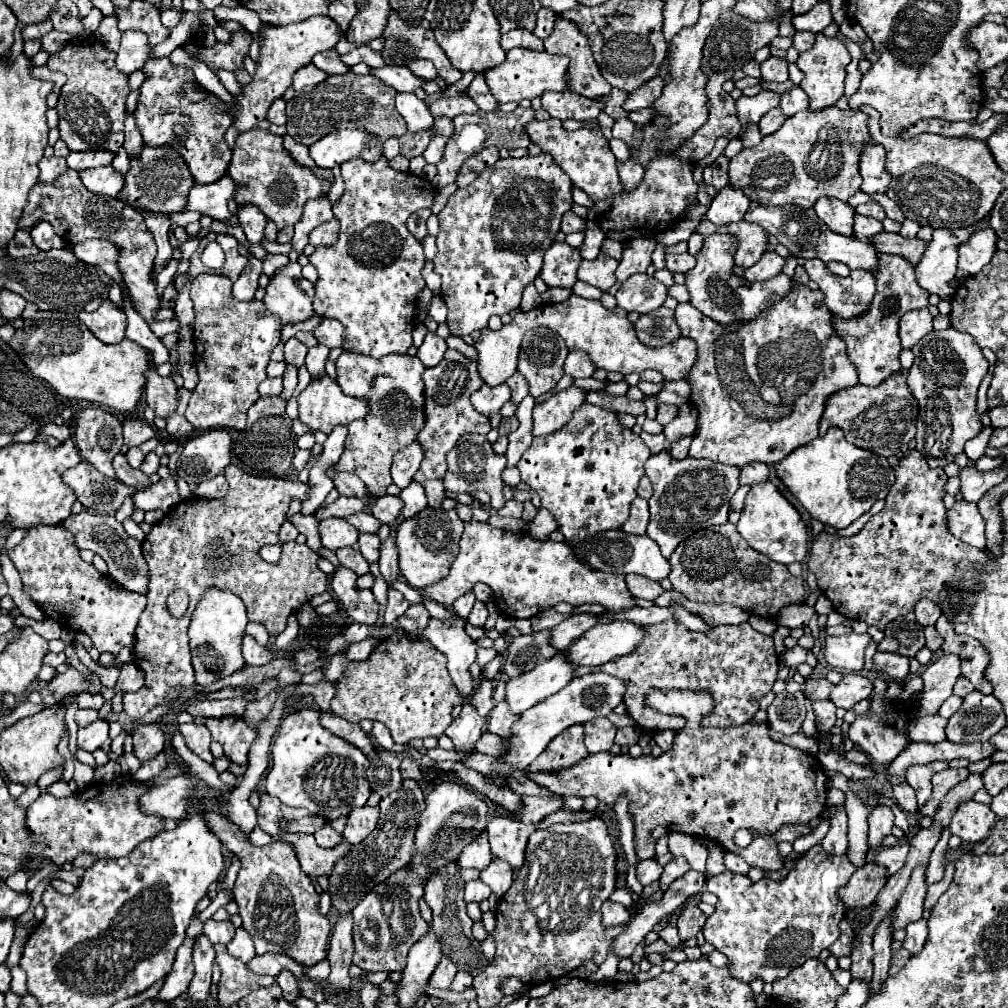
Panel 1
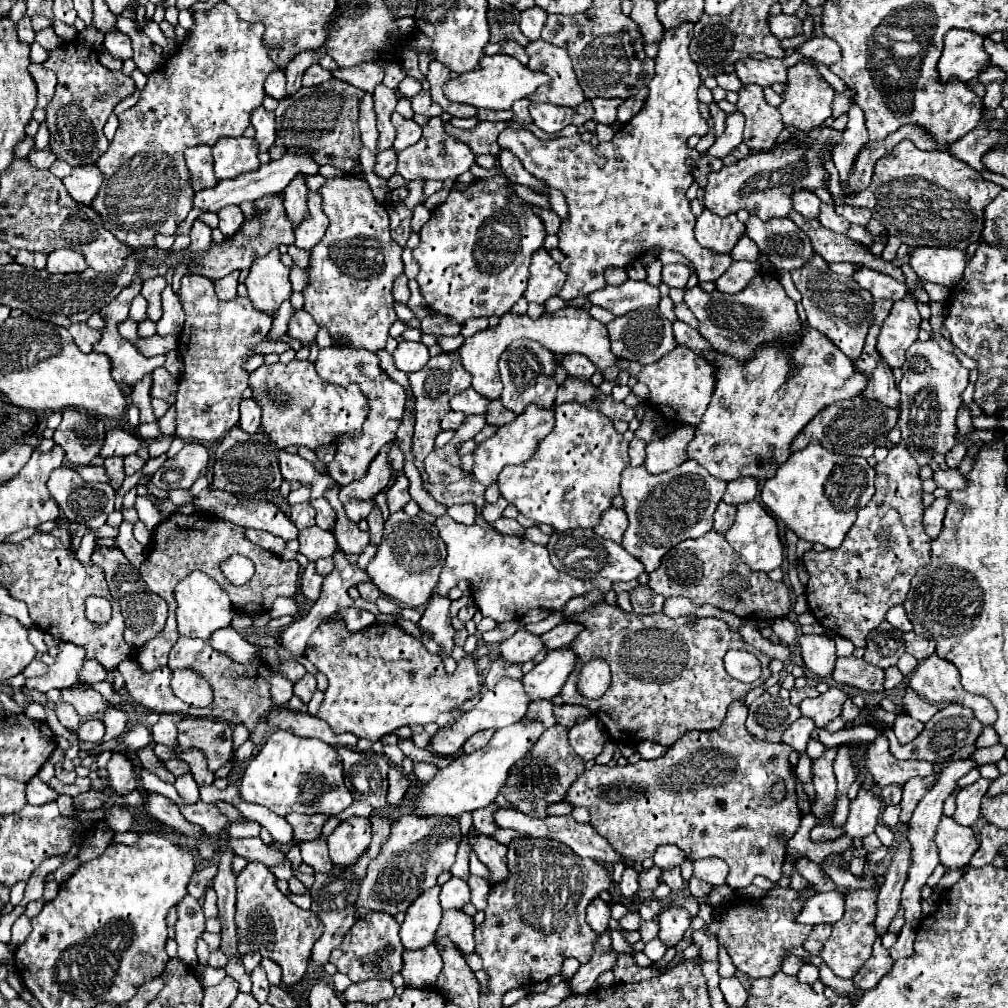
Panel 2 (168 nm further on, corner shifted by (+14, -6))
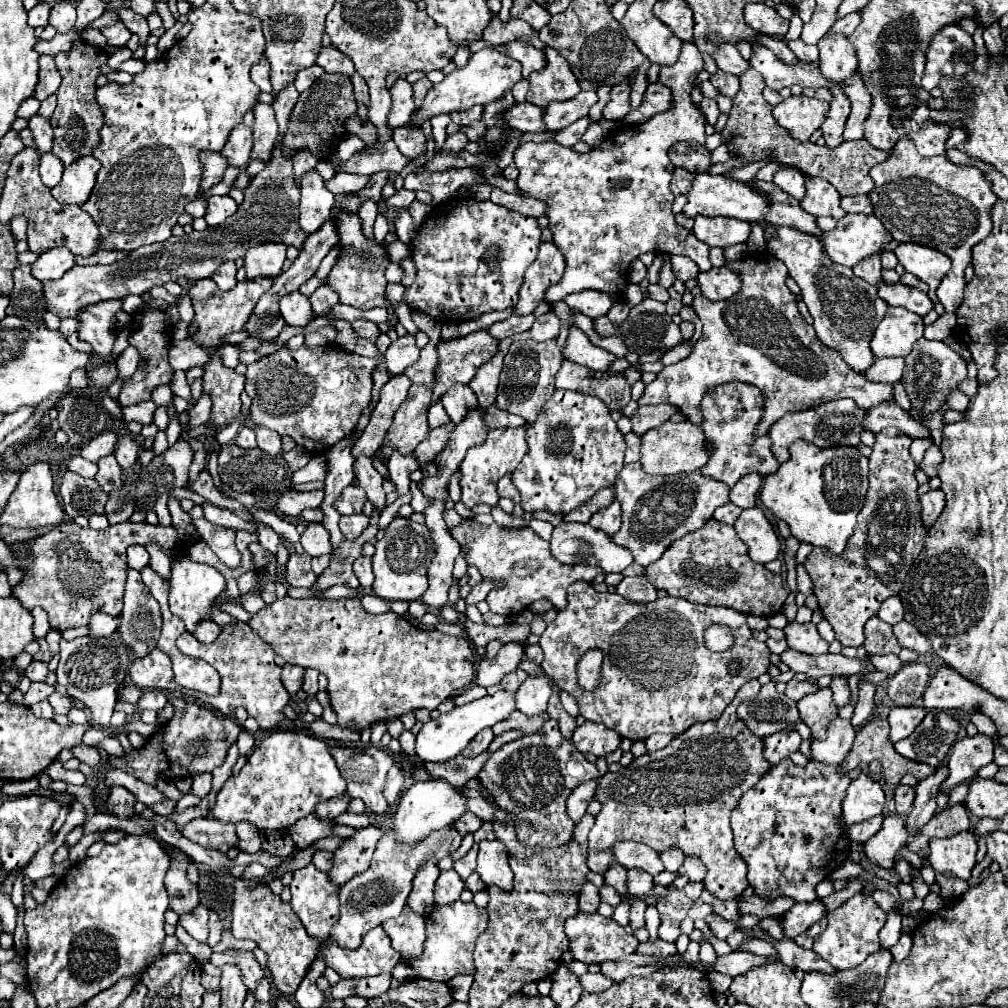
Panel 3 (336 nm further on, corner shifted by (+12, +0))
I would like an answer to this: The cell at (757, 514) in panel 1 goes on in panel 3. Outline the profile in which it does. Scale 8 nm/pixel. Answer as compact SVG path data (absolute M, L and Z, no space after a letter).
M744 509L734 523L734 529L738 537L748 545L748 555L754 563L766 565L778 557L780 541L762 509Z

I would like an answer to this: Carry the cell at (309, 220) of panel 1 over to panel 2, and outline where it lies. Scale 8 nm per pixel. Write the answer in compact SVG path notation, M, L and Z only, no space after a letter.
M296 175L292 183L284 189L284 207L286 207L286 217L290 219L292 227L296 229L302 219L306 219L308 213L308 187L304 183L302 175Z

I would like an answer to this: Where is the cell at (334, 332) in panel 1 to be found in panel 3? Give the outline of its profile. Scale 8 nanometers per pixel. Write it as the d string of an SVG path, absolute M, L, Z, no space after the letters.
M294 291L280 299L280 313L288 325L306 327L312 317L312 307L308 297L304 297L300 291Z

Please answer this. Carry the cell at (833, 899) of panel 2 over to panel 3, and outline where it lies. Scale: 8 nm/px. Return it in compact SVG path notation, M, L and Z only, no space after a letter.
M820 899L812 901L812 903L796 903L792 905L790 911L786 911L780 919L782 931L788 939L794 939L796 935L804 933L810 925L814 925L816 921L820 921L826 915L824 905L820 903Z

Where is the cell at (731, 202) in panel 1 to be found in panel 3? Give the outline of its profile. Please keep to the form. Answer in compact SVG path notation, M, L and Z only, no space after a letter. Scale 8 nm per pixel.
M696 217L694 235L708 243L710 247L730 247L736 243L746 243L750 235L748 221L740 221L734 217Z

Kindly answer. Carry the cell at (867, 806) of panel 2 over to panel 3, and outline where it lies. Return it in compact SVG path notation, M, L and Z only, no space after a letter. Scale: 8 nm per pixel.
M860 773L846 789L846 797L842 801L842 815L846 825L860 823L874 815L880 815L884 809L884 801L886 797L880 783Z

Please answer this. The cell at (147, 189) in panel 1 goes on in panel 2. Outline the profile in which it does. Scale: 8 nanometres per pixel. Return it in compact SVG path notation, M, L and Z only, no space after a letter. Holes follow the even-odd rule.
M226 1L216 5L210 11L194 13L194 29L190 31L190 39L178 47L178 51L166 59L156 71L148 75L148 83L140 93L140 101L124 111L120 119L120 127L110 143L108 151L96 161L106 181L102 181L96 199L92 201L92 209L102 215L104 225L132 249L152 247L154 235L174 235L176 227L182 219L186 219L192 209L194 189L190 185L190 173L184 165L182 151L192 145L214 145L220 137L240 137L250 125L250 113L262 105L264 81L270 71L276 71L278 65L270 59L270 49L264 45L264 27L262 23L240 21L234 9L226 7ZM216 49L224 49L224 55L216 53Z

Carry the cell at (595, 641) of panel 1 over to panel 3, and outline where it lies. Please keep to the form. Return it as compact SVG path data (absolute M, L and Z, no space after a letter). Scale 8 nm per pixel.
M528 677L516 691L516 711L530 717L544 713L550 695L552 685L548 677Z

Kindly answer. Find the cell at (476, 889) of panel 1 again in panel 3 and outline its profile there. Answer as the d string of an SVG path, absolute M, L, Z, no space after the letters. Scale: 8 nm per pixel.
M454 869L440 871L440 877L434 889L434 899L436 903L454 903L460 899L462 889L464 889L464 881L458 877Z

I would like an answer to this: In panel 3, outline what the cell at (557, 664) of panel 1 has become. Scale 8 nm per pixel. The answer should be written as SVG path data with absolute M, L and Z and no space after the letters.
M500 691L496 695L488 695L484 699L466 703L462 707L454 707L448 713L442 713L438 719L430 719L428 723L424 723L424 727L420 729L420 733L416 735L416 755L422 761L448 761L456 755L460 755L466 745L486 727L492 727L498 721L504 721L510 713L514 711L514 693L506 693Z

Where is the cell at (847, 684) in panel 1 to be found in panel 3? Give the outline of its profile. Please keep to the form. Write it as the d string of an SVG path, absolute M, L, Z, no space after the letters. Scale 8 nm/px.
M818 689L812 695L806 695L798 701L800 721L806 723L812 731L812 739L824 739L828 721L838 715L838 707L832 701L830 689Z

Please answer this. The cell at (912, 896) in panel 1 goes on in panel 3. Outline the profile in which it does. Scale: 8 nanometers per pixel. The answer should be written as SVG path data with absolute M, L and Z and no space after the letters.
M978 733L974 737L958 739L948 759L950 775L942 783L942 789L944 791L952 789L958 783L964 783L976 777L980 767L992 763L992 755L994 755L994 745L992 745L992 739L988 739L988 735Z

